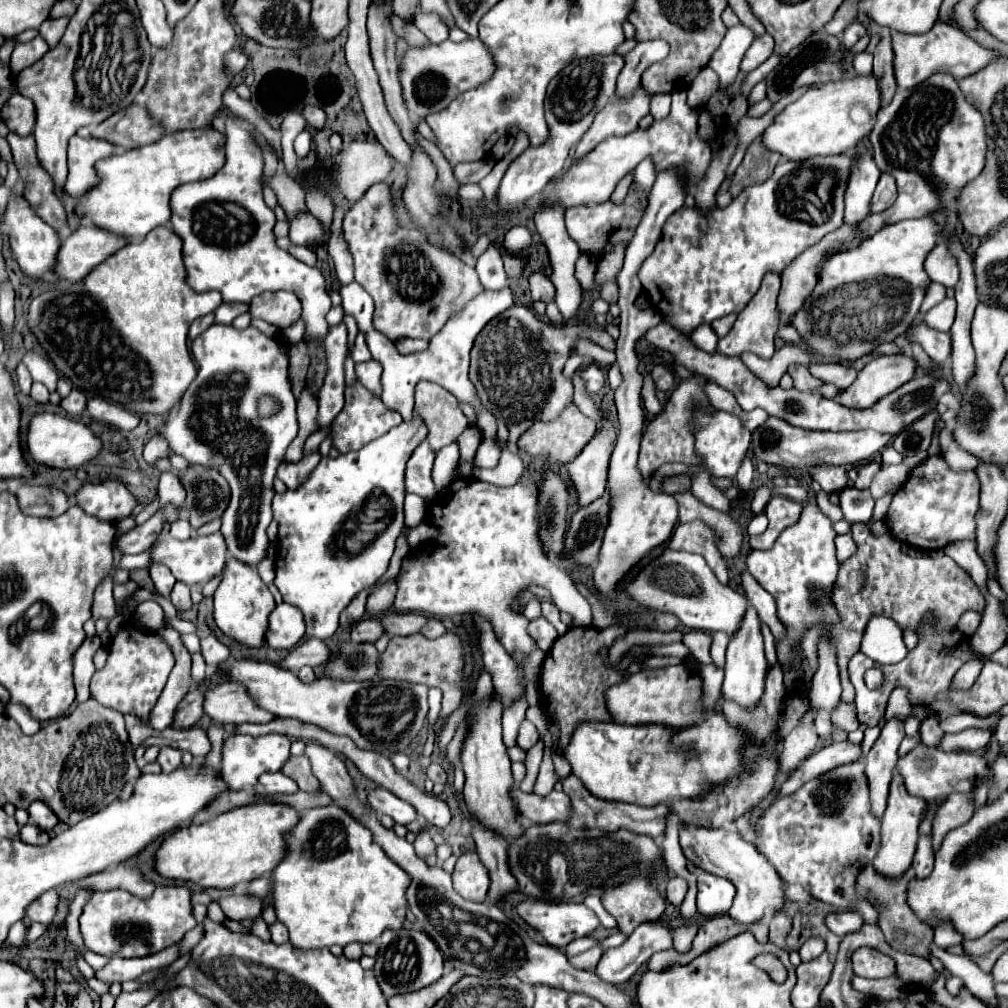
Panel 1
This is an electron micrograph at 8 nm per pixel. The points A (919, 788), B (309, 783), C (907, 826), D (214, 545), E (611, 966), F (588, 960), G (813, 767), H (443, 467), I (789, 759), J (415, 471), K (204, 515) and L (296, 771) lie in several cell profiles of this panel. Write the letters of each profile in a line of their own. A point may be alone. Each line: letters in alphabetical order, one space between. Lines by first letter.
A
B L
C
D
E
F
G
H
I
J
K

